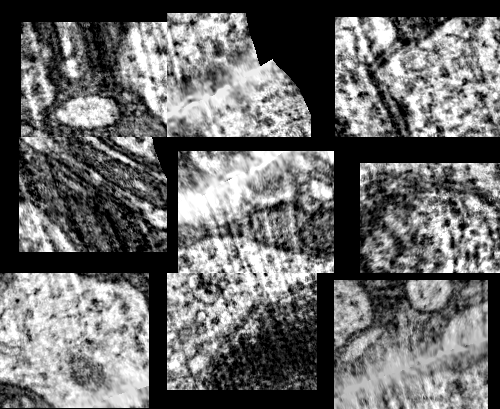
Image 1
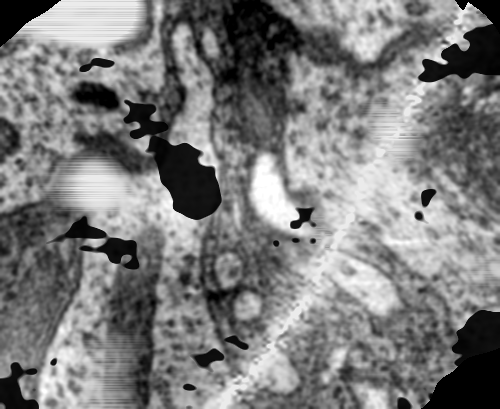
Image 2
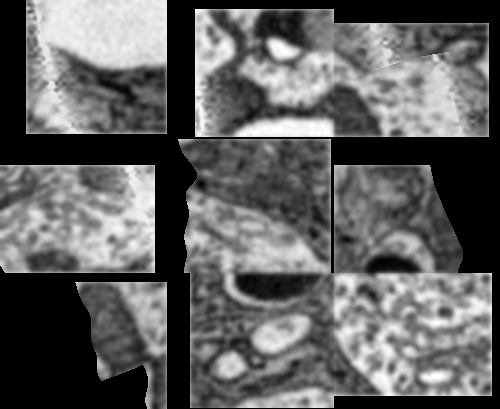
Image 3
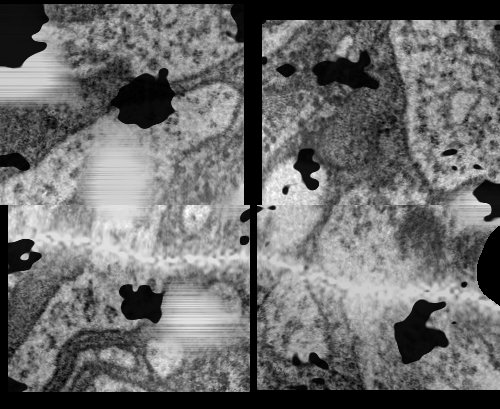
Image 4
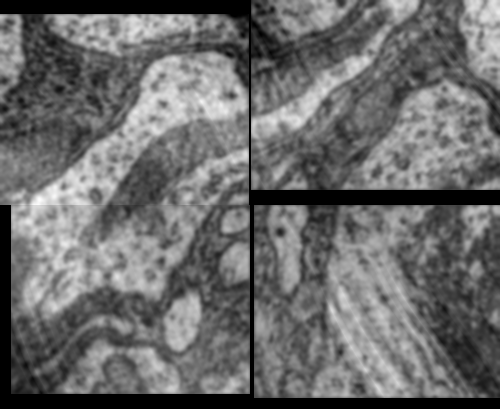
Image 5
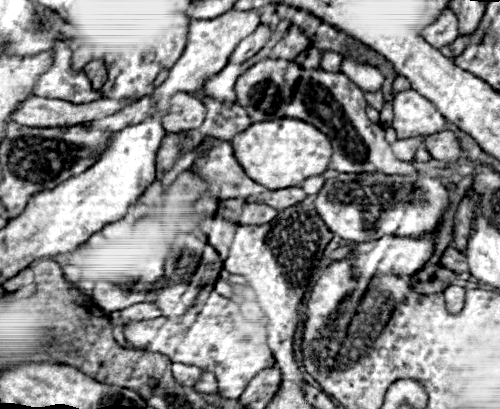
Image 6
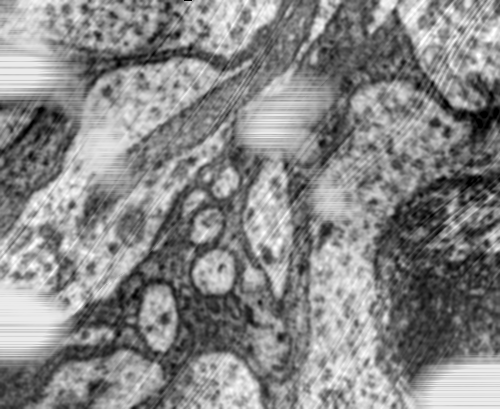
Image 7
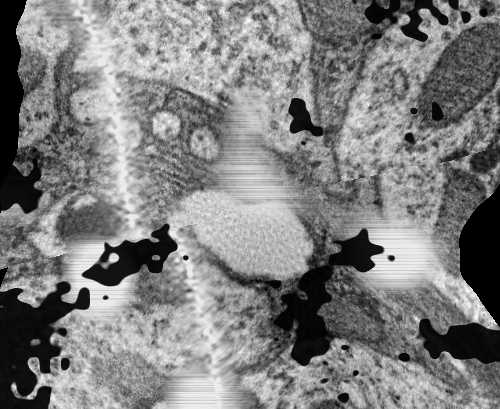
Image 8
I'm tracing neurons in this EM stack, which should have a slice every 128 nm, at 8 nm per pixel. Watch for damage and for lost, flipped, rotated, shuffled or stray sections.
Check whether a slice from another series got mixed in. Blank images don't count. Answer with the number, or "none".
6

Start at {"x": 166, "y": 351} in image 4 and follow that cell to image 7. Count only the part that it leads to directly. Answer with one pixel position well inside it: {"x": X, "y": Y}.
{"x": 158, "y": 320}

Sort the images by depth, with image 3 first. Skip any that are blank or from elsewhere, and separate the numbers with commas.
3, 8, 4, 2, 5, 7, 1

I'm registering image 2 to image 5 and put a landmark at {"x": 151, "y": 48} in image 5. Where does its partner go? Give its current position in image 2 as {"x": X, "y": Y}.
{"x": 52, "y": 171}

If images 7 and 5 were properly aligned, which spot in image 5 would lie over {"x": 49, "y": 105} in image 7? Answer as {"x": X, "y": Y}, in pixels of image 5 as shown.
{"x": 105, "y": 79}

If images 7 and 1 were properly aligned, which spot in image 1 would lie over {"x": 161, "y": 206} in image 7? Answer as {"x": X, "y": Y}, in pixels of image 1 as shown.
{"x": 7, "y": 377}

